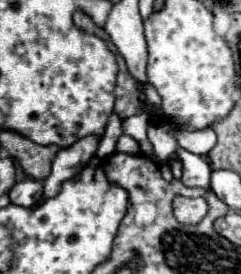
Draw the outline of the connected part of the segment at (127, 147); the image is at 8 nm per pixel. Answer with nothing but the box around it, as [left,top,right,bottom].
[116,134,140,154]

